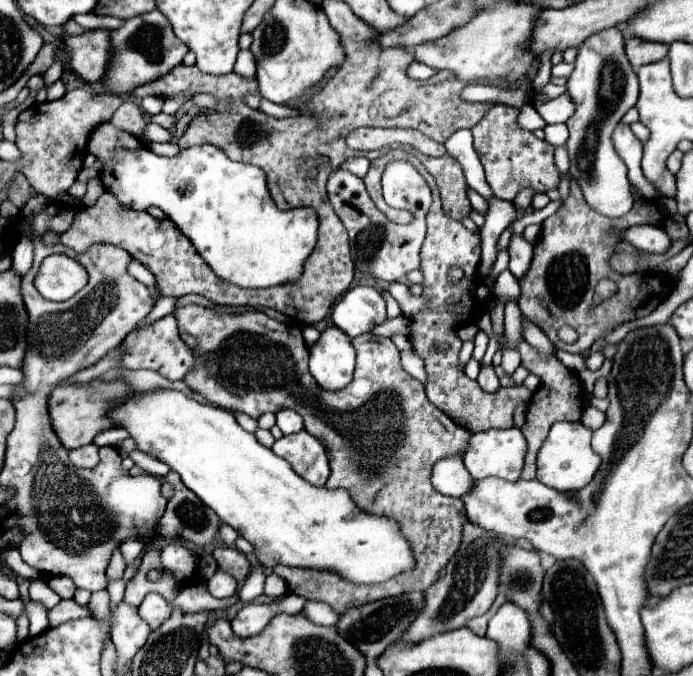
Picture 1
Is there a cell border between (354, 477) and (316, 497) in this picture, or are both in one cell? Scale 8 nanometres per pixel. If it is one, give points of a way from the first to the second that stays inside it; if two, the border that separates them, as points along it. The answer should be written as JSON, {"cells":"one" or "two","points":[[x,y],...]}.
{"cells":"two","points":[[390,519],[366,514],[366,512],[360,510],[352,502],[349,492],[344,489],[328,490],[325,487]]}

